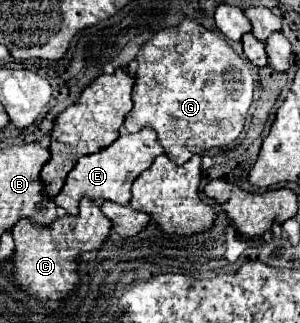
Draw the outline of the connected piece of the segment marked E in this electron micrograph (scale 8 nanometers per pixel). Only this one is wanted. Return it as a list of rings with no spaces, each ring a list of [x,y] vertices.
[[[142,129],[138,133],[122,131],[112,145],[100,149],[98,153],[84,155],[78,159],[78,163],[68,173],[62,191],[54,197],[54,201],[58,207],[62,207],[66,213],[72,213],[72,215],[78,213],[78,203],[82,197],[92,197],[94,201],[110,199],[114,203],[126,205],[130,197],[132,181],[136,181],[136,177],[150,167],[150,163],[154,161],[158,153],[164,153],[164,149],[158,145],[154,129]]]

